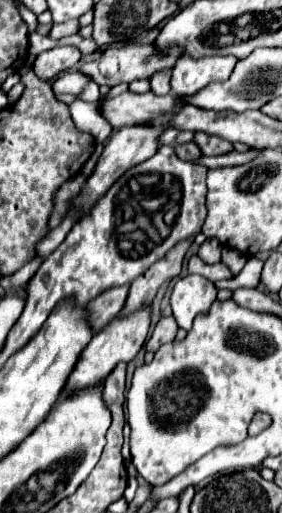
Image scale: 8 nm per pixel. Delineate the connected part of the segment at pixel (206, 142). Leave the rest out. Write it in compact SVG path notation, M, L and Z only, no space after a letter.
M196 133L194 143L200 147L202 155L224 155L224 153L232 151L232 143L226 143L224 139L218 139L218 137L206 135L206 133Z

